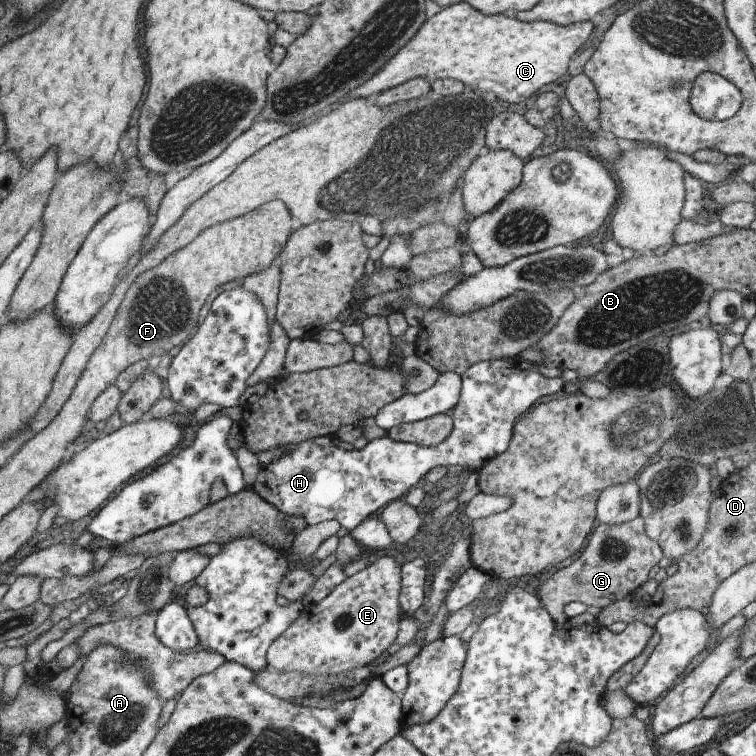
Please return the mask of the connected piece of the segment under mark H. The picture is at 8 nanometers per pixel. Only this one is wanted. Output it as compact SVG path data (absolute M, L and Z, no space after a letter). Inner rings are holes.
M514 356L508 360L484 361L470 366L461 374L461 394L454 406L454 425L450 436L438 446L422 446L416 443L392 440L386 436L368 441L361 449L344 450L333 443L332 436L318 436L287 446L289 452L268 464L260 464L252 485L253 491L288 516L302 516L307 525L327 520L337 520L349 531L362 520L393 500L405 498L412 486L420 482L434 467L451 467L471 470L475 474L487 460L506 452L516 420L539 398L563 390L566 381L561 376L548 378L540 374L539 364Z

